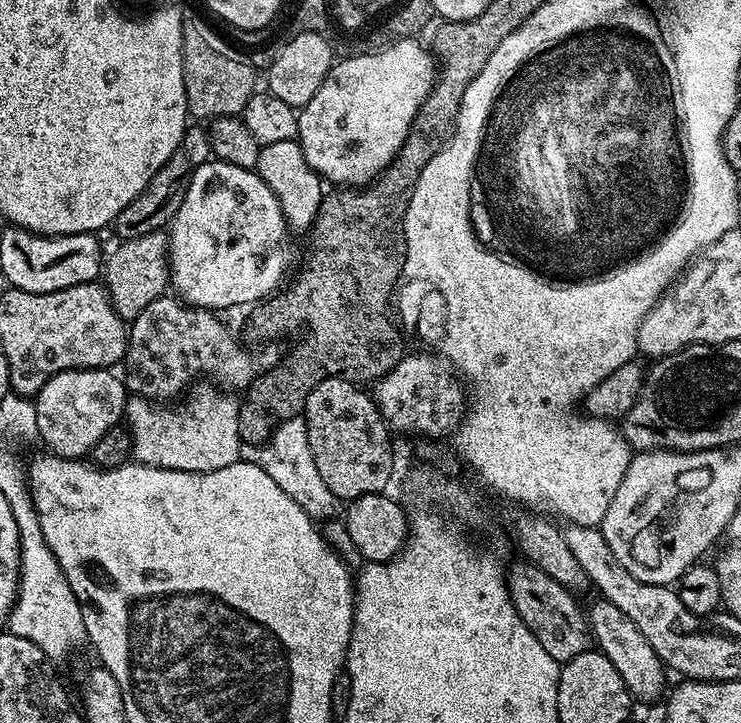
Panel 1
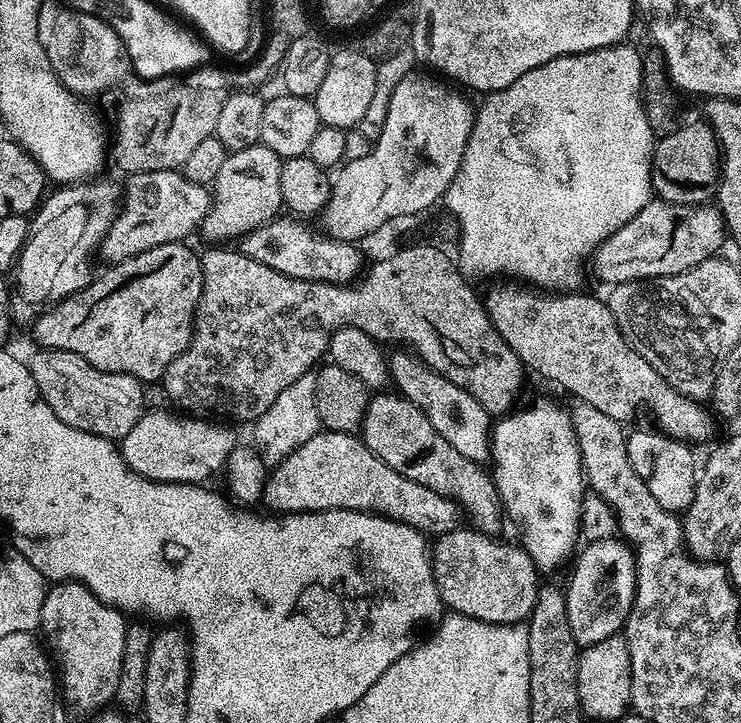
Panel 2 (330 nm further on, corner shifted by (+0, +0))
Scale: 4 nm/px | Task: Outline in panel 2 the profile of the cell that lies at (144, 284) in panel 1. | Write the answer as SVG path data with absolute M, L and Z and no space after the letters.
M262 143L246 147L245 150L229 153L226 160L222 162L221 169L218 170L218 176L212 183L213 204L201 224L201 234L203 233L212 240L210 242L232 242L232 239L241 239L258 226L275 219L279 213L277 211L281 211L283 207L281 198L281 166L283 161L283 157L278 156Z

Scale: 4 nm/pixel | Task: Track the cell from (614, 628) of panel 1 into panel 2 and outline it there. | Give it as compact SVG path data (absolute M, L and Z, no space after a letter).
M536 400L529 408L520 406L499 417L493 423L491 438L490 475L500 495L501 509L520 531L519 543L530 554L541 573L548 574L564 563L567 565L577 551L576 540L581 539L580 515L586 495L584 464L580 461L578 438L572 429L571 411L552 400Z

